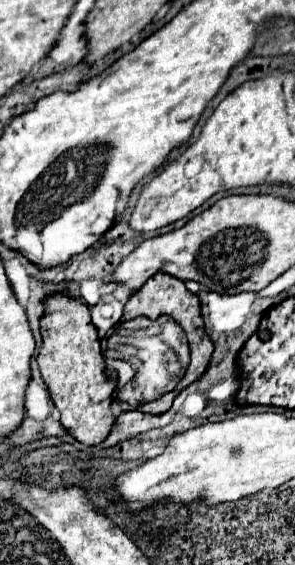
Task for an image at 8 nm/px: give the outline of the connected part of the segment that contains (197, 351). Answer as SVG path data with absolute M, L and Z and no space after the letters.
M156 274L152 276L136 294L130 296L128 304L124 306L124 316L122 320L132 320L132 318L138 318L138 314L146 314L146 318L158 318L162 314L168 314L172 316L184 330L186 330L186 336L190 338L190 352L192 352L192 360L190 360L190 366L186 370L186 378L182 378L182 382L178 384L178 390L172 390L170 394L158 398L158 402L148 402L146 406L140 406L138 410L140 412L146 412L146 414L164 414L170 410L174 398L186 388L190 386L192 382L200 380L200 376L206 372L208 364L210 364L210 356L214 352L214 346L212 346L212 340L210 336L206 334L204 330L204 320L202 320L202 314L200 314L200 300L198 296L194 296L192 292L186 290L184 282L170 276L170 274Z

